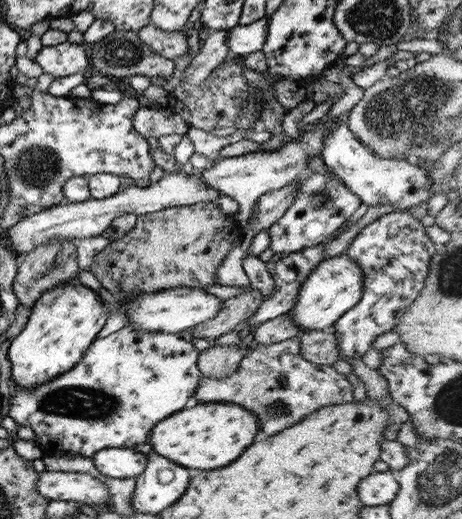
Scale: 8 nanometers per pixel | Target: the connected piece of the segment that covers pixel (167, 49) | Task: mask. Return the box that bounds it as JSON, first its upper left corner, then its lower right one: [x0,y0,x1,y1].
[136,23,196,59]

